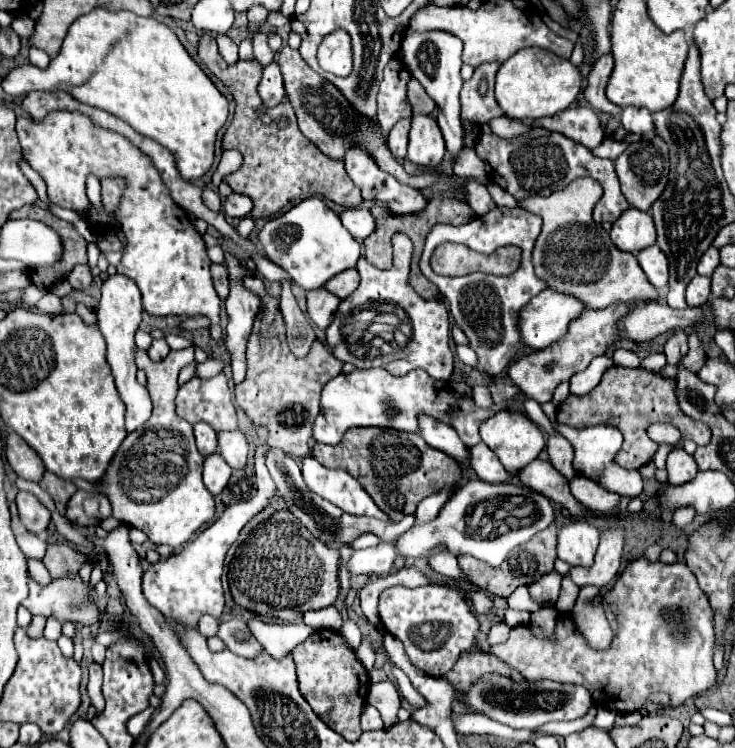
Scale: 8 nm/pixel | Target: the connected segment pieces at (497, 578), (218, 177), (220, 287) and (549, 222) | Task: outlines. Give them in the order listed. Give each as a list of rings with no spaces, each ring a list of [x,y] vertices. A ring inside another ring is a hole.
[[[551,524],[551,526],[547,526],[547,530],[535,534],[529,542],[525,542],[525,546],[517,546],[517,548],[507,556],[507,560],[503,562],[503,566],[493,568],[493,566],[487,566],[485,562],[479,562],[477,558],[471,558],[471,556],[467,556],[467,554],[459,556],[457,560],[459,560],[459,566],[465,570],[465,574],[471,578],[473,584],[483,586],[483,590],[487,590],[487,592],[493,594],[493,596],[507,598],[507,596],[513,594],[513,590],[515,590],[517,586],[523,586],[523,584],[527,586],[527,584],[531,584],[531,582],[539,580],[543,574],[547,574],[547,572],[553,570],[553,562],[555,562],[555,558],[557,558],[555,546],[557,546],[557,526]]]
[[[225,150],[221,160],[219,160],[219,166],[217,166],[215,174],[213,174],[213,186],[219,186],[223,176],[235,172],[241,166],[241,162],[243,162],[243,156],[237,150]]]
[[[213,264],[211,266],[211,276],[213,276],[213,284],[215,284],[215,290],[219,294],[221,300],[227,298],[229,294],[229,282],[227,282],[227,268],[223,264]]]
[[[579,178],[565,190],[557,190],[551,196],[535,196],[519,202],[525,208],[543,218],[541,234],[533,248],[535,274],[547,282],[547,288],[563,290],[563,294],[575,294],[587,308],[605,308],[615,302],[627,302],[633,298],[655,300],[657,288],[647,282],[637,258],[631,252],[621,252],[613,246],[609,232],[595,222],[593,206],[601,198],[601,186],[593,178]]]

